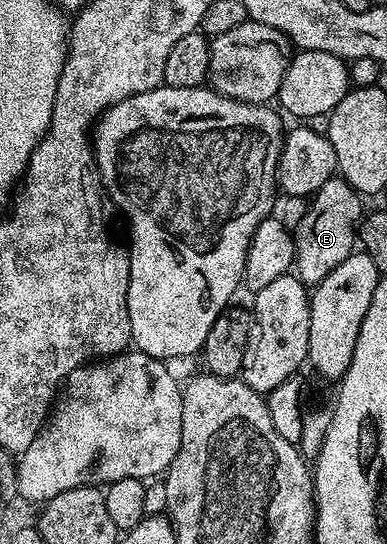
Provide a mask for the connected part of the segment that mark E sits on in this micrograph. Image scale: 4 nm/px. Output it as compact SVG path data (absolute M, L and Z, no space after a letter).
M340 176L327 180L316 194L308 199L306 215L293 231L293 243L297 253L295 273L306 287L312 288L327 280L332 270L339 268L339 264L343 264L343 260L347 260L347 256L355 252L363 217L361 202L362 195L353 190L351 184L347 184Z

